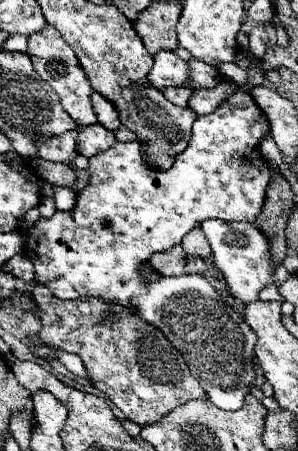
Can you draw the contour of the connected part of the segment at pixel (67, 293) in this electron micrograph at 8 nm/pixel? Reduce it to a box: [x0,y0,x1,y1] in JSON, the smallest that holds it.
[24,89,270,411]

